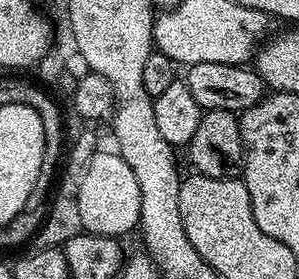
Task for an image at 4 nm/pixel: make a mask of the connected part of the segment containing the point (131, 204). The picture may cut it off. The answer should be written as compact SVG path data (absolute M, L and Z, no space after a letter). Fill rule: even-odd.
M98 150L91 159L88 167L87 178L83 179L82 188L78 194L79 213L82 219L84 231L94 232L97 236L124 237L124 232L129 232L138 227L141 222L141 195L139 194L139 182L135 182L135 174L131 174L131 166L123 162L123 158L113 150L104 152Z

